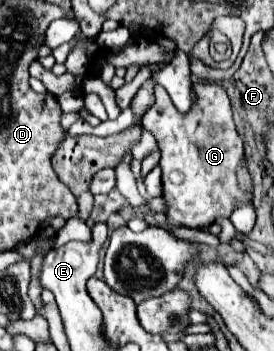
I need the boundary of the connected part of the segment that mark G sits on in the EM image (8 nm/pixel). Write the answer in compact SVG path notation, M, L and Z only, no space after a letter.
M195 83L197 101L189 113L179 113L161 85L155 86L154 95L155 105L143 115L141 123L161 145L161 197L167 223L203 231L215 219L229 217L239 203L251 203L251 191L241 189L237 179L243 163L243 141L235 131L227 91L217 83Z

